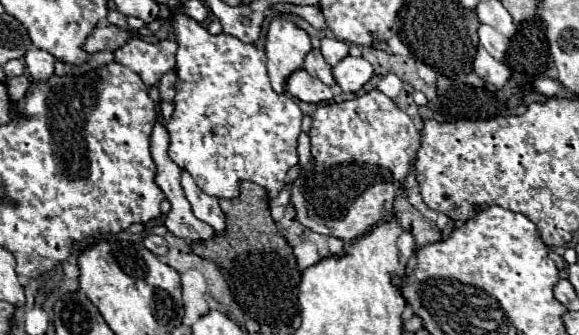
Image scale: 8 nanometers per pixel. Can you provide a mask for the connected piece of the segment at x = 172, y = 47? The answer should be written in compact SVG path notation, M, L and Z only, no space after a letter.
M129 38L125 46L115 50L117 62L137 72L147 86L157 84L165 72L175 68L175 54L177 54L177 42L171 40L149 44L139 38Z

